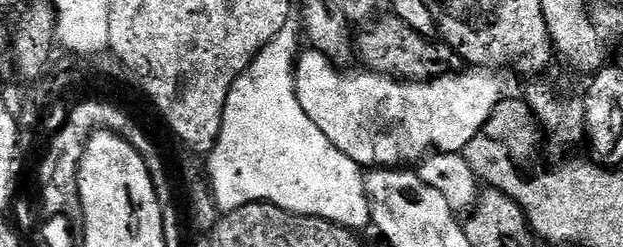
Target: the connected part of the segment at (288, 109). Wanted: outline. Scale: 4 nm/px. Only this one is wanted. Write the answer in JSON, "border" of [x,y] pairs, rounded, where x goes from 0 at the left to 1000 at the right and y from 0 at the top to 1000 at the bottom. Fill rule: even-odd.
{"border":[[[464,85],[462,97],[414,211],[411,243],[398,267],[398,283],[390,287],[376,328],[372,368],[366,381],[366,405],[360,429],[360,470],[356,474],[353,534],[347,559],[347,587],[339,611],[332,615],[331,628],[331,644],[334,644],[331,725],[337,745],[339,794],[355,858],[374,854],[388,830],[395,830],[400,814],[422,814],[425,822],[437,822],[441,838],[451,838],[456,854],[470,854],[475,870],[502,870],[512,887],[522,887],[531,903],[543,907],[546,919],[579,927],[578,919],[586,915],[589,923],[597,899],[597,838],[592,834],[591,789],[584,777],[586,696],[568,652],[562,652],[562,636],[555,636],[555,619],[549,619],[543,599],[535,595],[533,583],[509,530],[507,510],[491,474],[485,425],[477,409],[472,381],[472,275],[478,235],[475,186],[480,182],[482,158],[485,174],[485,142],[478,121],[477,97],[474,109],[474,89]]]}

